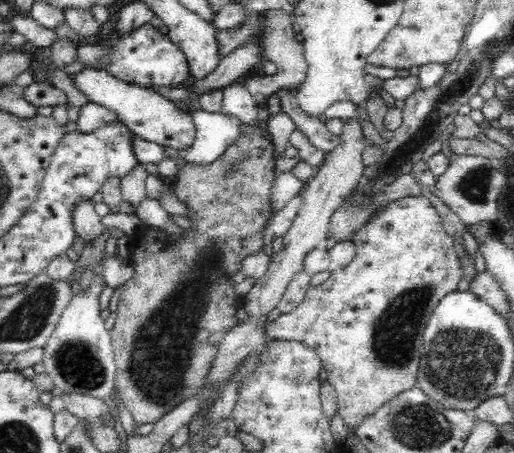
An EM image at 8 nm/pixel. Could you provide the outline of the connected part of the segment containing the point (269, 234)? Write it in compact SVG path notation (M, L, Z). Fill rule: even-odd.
M330 151L323 152L322 161L318 165L311 166L312 175L305 179L302 183L302 189L294 195L294 197L290 200L290 203L276 215L276 219L274 219L274 223L272 223L272 227L269 227L265 230L265 236L263 237L263 246L266 247L266 252L270 253L270 257L273 258L273 253L271 252L271 242L273 235L283 235L290 228L292 221L301 206L301 202L303 200L303 191L305 187L316 177L316 174L319 172L320 168L323 166L325 159L329 156Z

